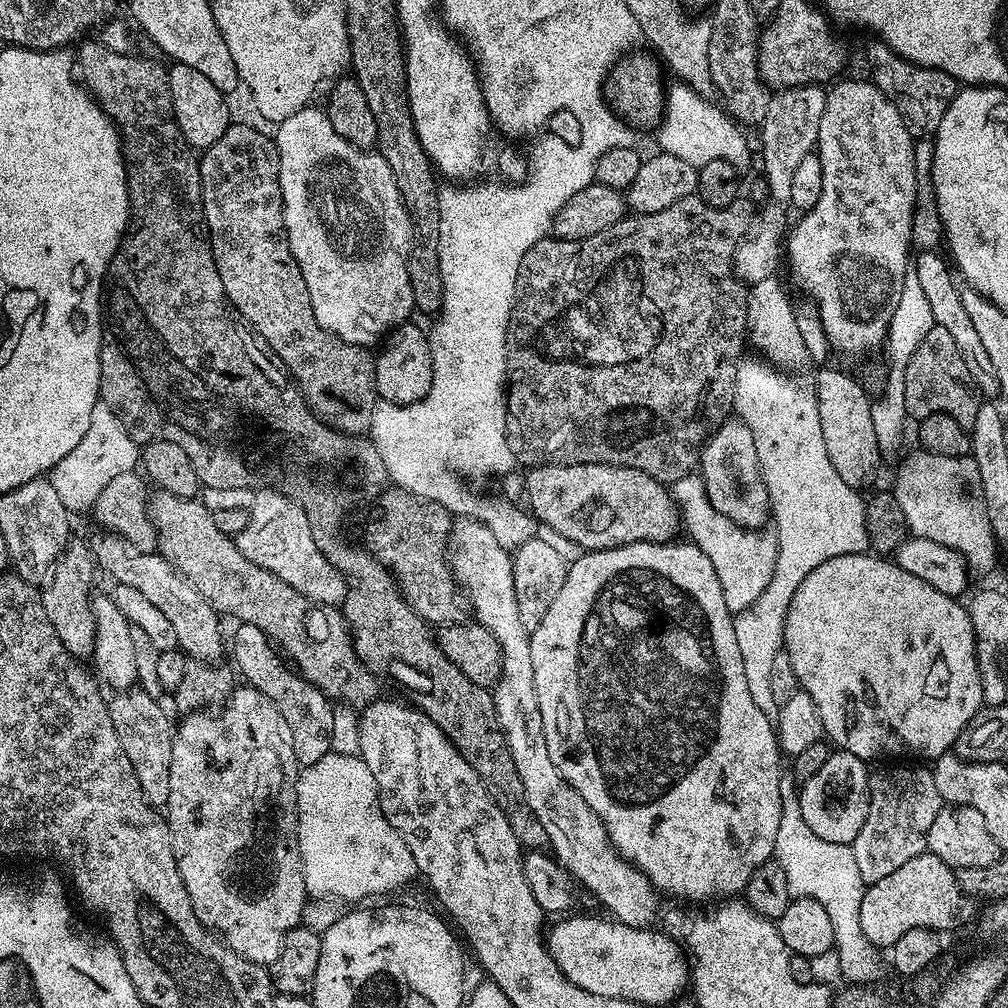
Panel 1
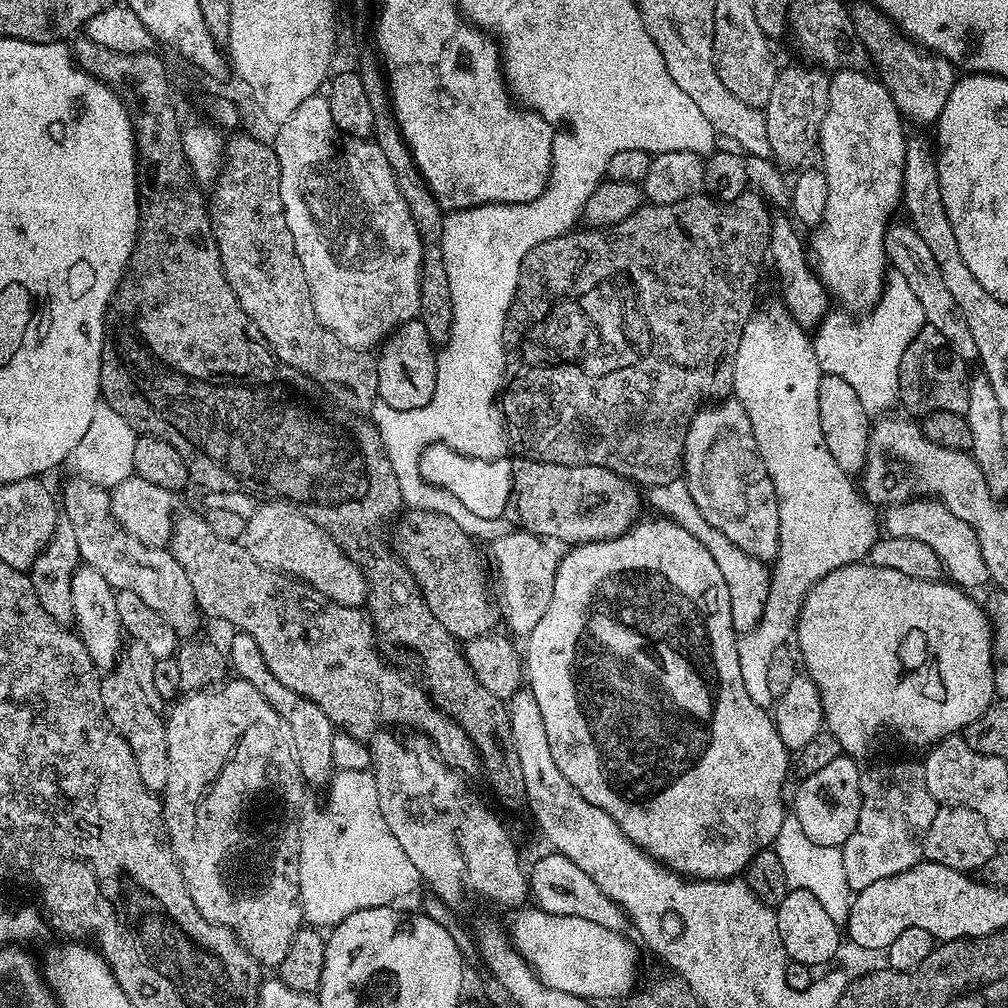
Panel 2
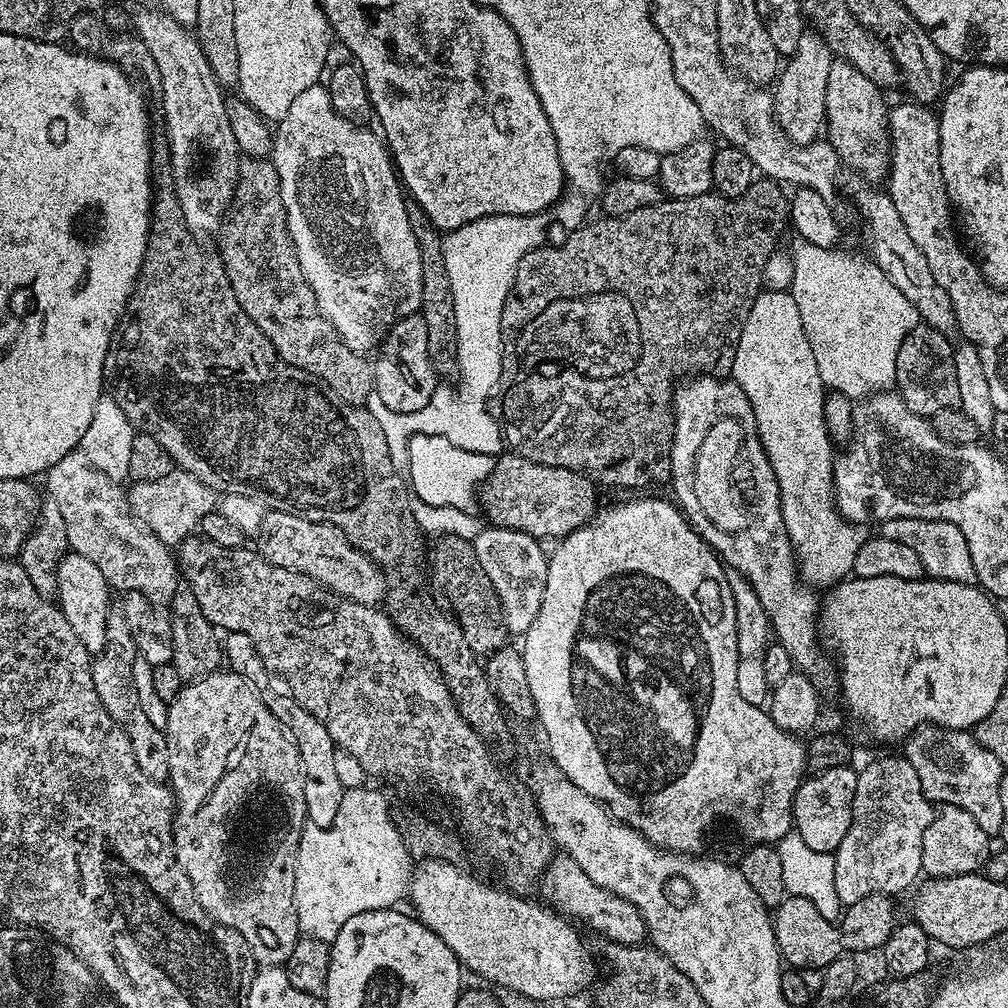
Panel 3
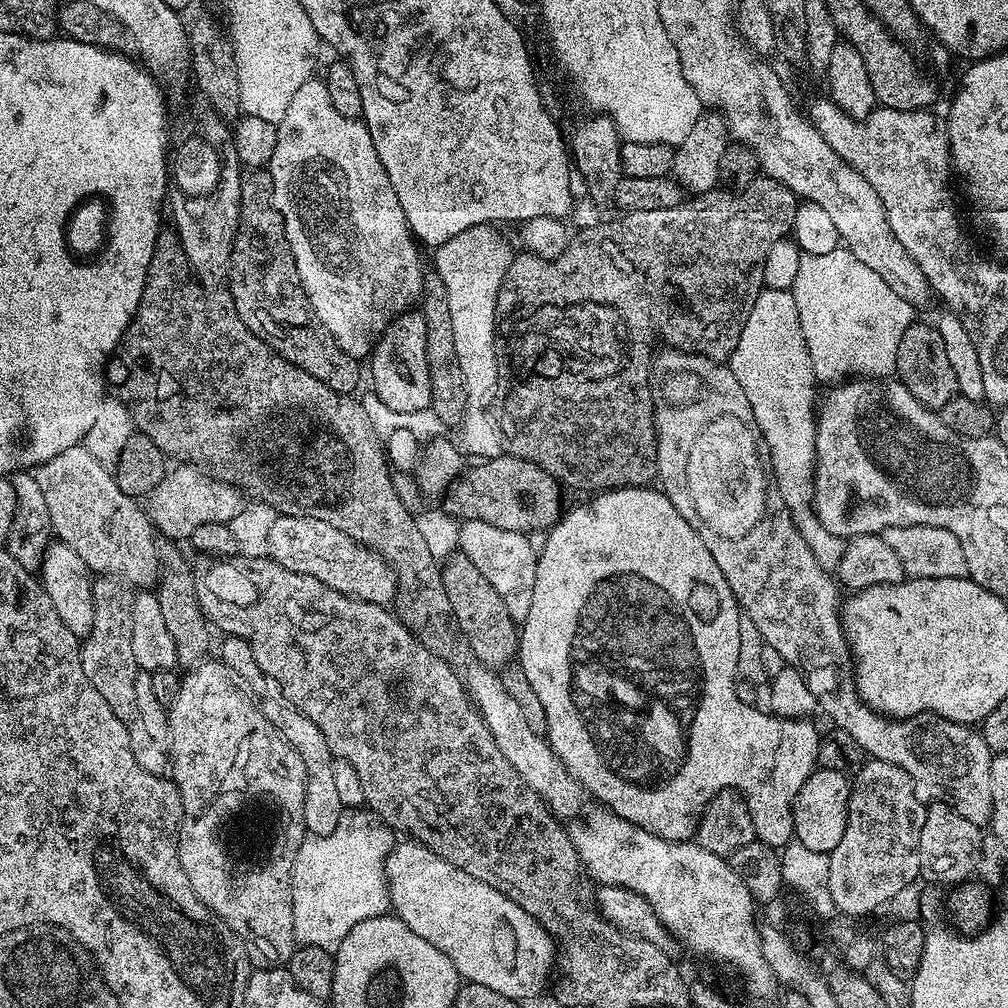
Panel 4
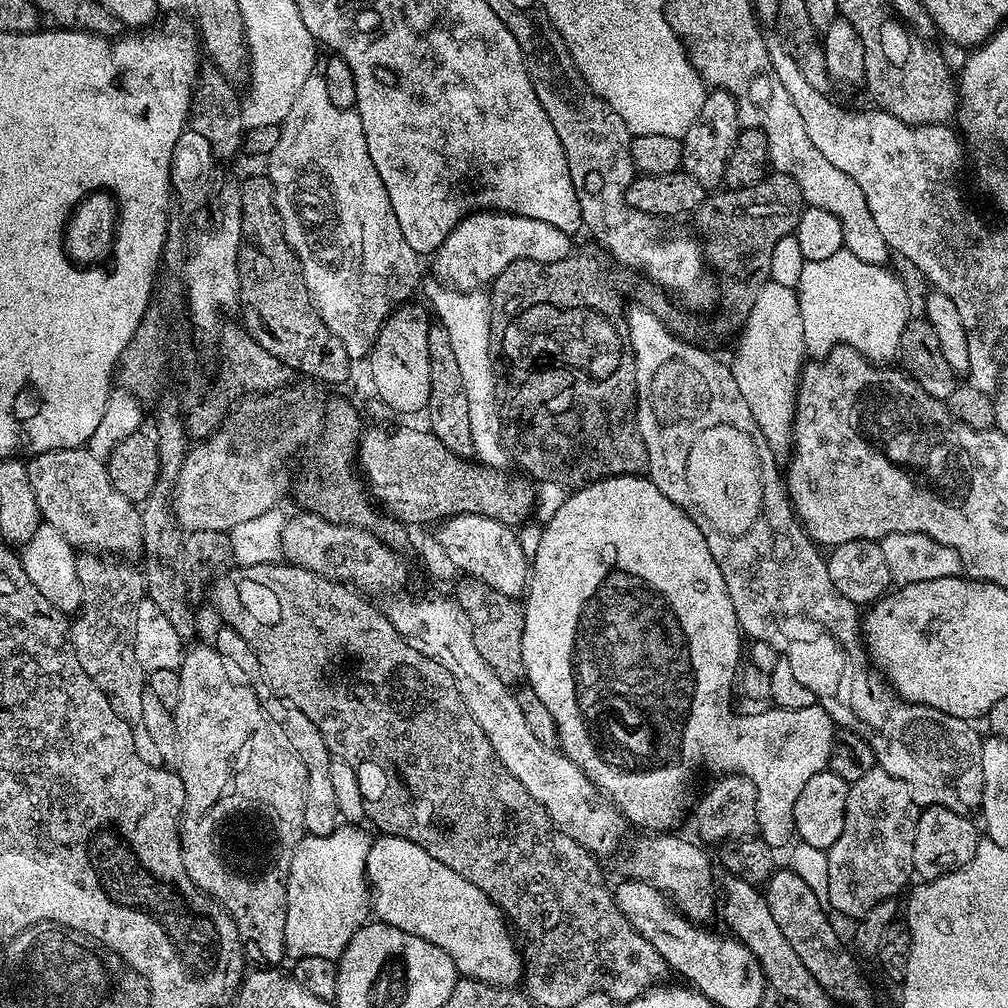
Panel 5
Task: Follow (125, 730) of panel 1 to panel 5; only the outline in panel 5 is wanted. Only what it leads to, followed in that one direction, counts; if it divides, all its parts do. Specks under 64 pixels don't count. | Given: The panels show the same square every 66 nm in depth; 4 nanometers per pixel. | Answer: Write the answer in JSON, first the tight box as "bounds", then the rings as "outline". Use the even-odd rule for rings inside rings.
{"bounds":[70,552,165,768],"outline":[[[84,552],[77,555],[78,582],[82,586],[80,611],[75,613],[70,624],[72,649],[76,652],[82,670],[90,674],[94,686],[106,694],[114,714],[130,726],[134,734],[134,746],[138,758],[155,768],[165,763],[158,754],[156,744],[151,740],[142,723],[142,694],[146,690],[146,674],[134,658],[132,645],[132,619],[140,600],[146,596],[146,577],[139,567],[120,558],[109,558],[104,554]]]}

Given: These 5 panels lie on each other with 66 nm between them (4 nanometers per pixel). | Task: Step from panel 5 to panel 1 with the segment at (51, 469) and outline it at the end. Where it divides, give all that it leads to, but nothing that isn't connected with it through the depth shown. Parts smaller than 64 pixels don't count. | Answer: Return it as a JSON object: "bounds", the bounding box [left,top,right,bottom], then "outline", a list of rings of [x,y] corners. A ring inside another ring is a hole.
{"bounds":[90,534,226,662],"outline":[[[100,534],[96,541],[91,541],[90,551],[101,573],[109,572],[116,584],[134,586],[146,594],[146,599],[154,602],[162,614],[174,626],[176,642],[185,656],[196,662],[212,662],[220,651],[225,651],[226,640],[220,637],[221,617],[198,590],[190,583],[171,562],[156,552],[137,552],[133,544],[123,540],[121,536]]]}

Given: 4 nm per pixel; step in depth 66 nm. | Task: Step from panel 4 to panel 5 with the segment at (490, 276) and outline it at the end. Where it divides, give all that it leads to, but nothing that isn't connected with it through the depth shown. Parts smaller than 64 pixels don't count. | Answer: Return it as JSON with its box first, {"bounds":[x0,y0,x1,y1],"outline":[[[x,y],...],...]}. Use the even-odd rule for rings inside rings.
{"bounds":[431,290,510,466],"outline":[[[452,290],[449,293],[449,296],[434,297],[431,307],[434,309],[435,319],[444,327],[446,334],[450,334],[450,347],[454,349],[458,370],[462,370],[462,382],[468,386],[470,438],[474,438],[474,456],[485,466],[504,466],[509,463],[510,457],[500,430],[500,409],[497,404],[498,372],[494,367],[492,349],[492,305],[489,297],[480,290]]]}

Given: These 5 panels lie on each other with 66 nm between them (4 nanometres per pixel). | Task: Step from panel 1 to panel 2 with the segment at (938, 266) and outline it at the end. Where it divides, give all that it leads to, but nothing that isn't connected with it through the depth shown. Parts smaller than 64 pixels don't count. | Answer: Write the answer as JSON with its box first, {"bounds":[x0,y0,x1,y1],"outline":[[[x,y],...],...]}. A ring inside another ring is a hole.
{"bounds":[884,223,977,362],"outline":[[[889,223],[884,243],[891,267],[905,277],[910,288],[914,290],[915,297],[922,304],[927,327],[938,330],[938,334],[945,336],[954,351],[966,362],[975,361],[977,355],[974,334],[970,334],[970,326],[966,326],[966,318],[962,318],[962,310],[958,310],[958,302],[954,302],[946,282],[942,282],[942,270],[938,270],[938,262],[934,262],[934,254],[930,254],[930,246],[922,242],[922,238],[911,223],[896,223]]]}

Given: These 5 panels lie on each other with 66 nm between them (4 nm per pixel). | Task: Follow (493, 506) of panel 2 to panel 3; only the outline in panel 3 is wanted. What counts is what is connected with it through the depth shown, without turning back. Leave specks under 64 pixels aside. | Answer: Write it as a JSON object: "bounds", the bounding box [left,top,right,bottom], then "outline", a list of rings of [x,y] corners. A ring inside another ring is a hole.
{"bounds":[406,435,497,514],"outline":[[[442,435],[414,436],[407,439],[407,452],[406,474],[411,491],[417,499],[435,508],[450,507],[470,514],[479,509],[479,486],[491,474],[497,461],[495,457],[462,450]]]}

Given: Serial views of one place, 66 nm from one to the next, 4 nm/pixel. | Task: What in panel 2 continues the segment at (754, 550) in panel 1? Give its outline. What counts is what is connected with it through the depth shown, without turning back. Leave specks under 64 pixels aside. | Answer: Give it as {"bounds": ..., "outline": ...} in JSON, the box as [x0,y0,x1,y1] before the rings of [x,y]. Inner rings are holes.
{"bounds":[646,479,770,633],"outline":[[[684,479],[647,489],[646,500],[660,511],[657,513],[661,517],[682,526],[682,530],[690,530],[690,534],[694,534],[694,538],[698,538],[698,542],[702,542],[702,546],[710,550],[710,558],[718,562],[718,570],[722,570],[722,578],[726,578],[726,586],[730,590],[730,618],[734,622],[737,633],[749,632],[762,618],[762,610],[766,610],[770,572],[765,561],[758,560],[755,556],[743,552],[738,546],[734,546],[730,538],[726,538],[718,529],[710,526],[706,518],[702,518],[698,506],[694,506],[694,498],[690,498],[688,483]]]}

